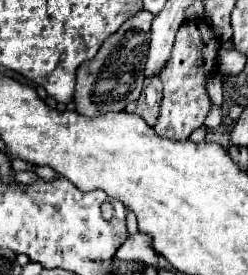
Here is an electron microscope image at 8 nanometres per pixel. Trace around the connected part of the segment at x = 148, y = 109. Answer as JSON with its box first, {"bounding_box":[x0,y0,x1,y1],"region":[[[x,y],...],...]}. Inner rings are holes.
{"bounding_box":[127,78,161,126],"region":[[[145,78],[145,86],[139,100],[127,104],[127,112],[141,116],[149,126],[155,126],[159,118],[159,102],[161,102],[161,80]]]}

